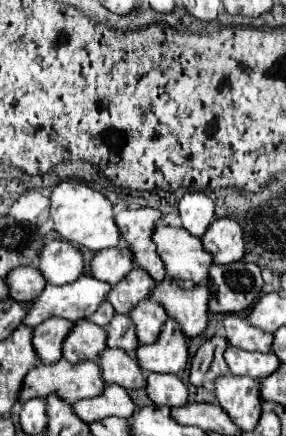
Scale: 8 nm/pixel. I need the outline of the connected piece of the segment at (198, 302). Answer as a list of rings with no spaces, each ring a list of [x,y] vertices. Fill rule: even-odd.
[[[172,279],[156,283],[150,291],[150,299],[158,301],[166,315],[174,319],[186,337],[200,335],[208,325],[208,283],[196,285],[194,289],[182,289]]]

